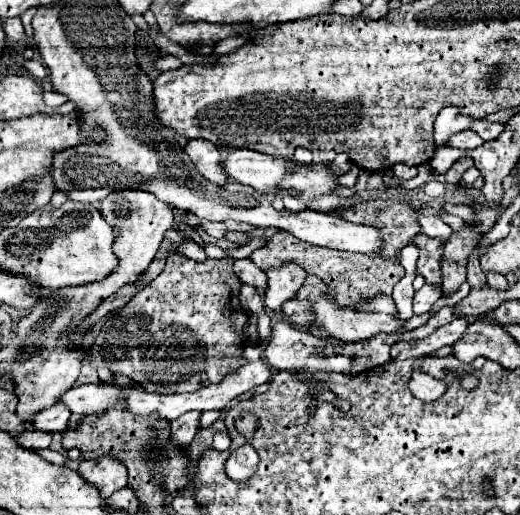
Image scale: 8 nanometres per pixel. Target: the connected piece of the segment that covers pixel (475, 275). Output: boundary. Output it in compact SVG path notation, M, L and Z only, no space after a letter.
M473 251L471 257L469 257L469 263L467 263L467 281L471 283L471 287L485 287L487 281L485 281L485 273L481 271L481 267L477 267L477 253Z

